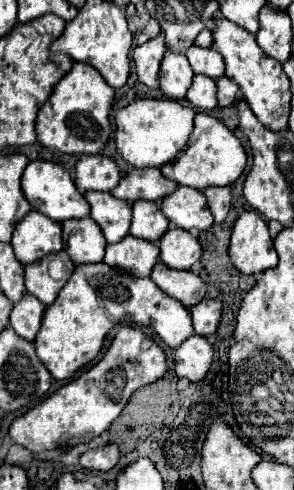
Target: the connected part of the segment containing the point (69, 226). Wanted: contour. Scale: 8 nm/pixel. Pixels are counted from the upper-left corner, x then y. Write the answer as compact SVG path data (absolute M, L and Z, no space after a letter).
M90 217L62 221L62 239L74 265L98 263L104 257L106 239Z

